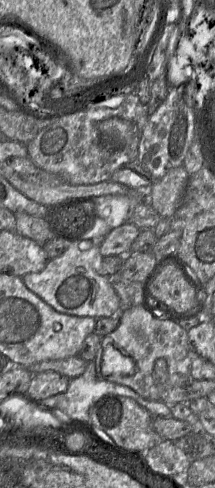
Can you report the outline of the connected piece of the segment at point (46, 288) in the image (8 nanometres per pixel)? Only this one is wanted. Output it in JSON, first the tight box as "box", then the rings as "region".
{"box":[22,241,120,319],"region":[[[72,241],[59,257],[48,260],[41,272],[26,274],[22,280],[31,292],[59,313],[94,319],[112,317],[118,314],[120,303],[110,280],[99,274],[102,258],[99,241]]]}

